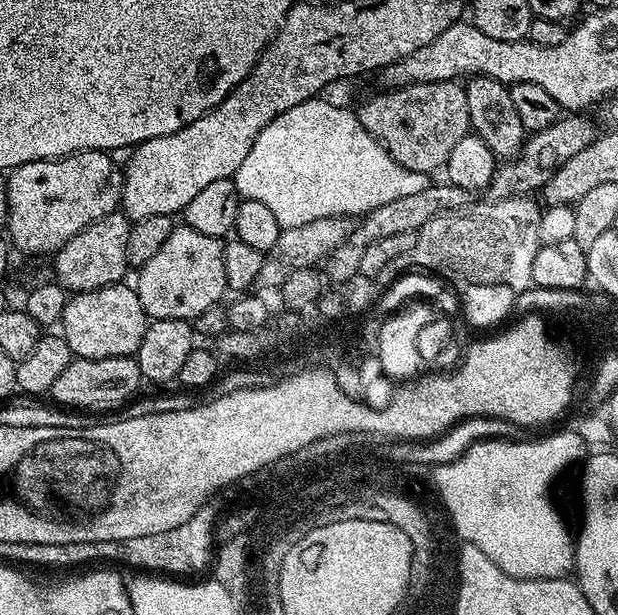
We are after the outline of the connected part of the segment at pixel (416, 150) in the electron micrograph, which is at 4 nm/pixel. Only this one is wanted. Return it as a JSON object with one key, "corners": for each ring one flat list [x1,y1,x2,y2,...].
{"corners":[[460,80,432,81,389,87,369,97,359,108,361,126,403,167,426,175,444,170,459,139,470,136,464,84]]}

